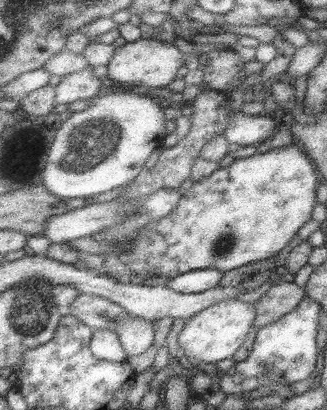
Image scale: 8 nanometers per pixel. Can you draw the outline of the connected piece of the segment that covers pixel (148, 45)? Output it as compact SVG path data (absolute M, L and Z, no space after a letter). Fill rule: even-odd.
M140 38L134 42L127 42L115 50L115 55L108 64L107 77L129 89L132 86L166 87L176 78L176 70L183 66L186 61L186 57L182 52L171 43Z

